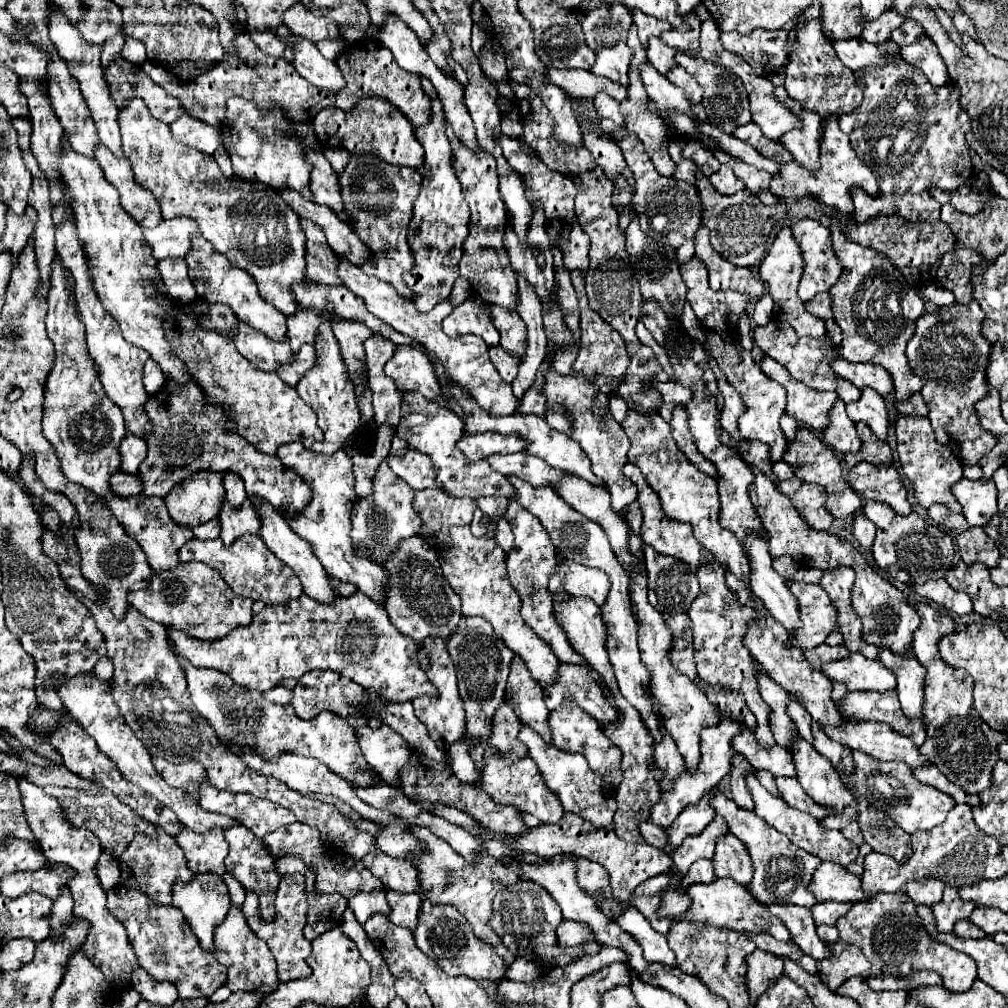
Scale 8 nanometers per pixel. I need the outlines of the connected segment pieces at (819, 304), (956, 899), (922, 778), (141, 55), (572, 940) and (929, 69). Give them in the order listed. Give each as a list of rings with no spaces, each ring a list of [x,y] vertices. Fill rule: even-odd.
[[[818,293],[812,301],[806,303],[806,309],[812,311],[820,319],[832,319],[832,309],[830,309],[830,295],[828,293]]]
[[[946,885],[944,889],[944,897],[942,901],[938,901],[936,905],[932,905],[932,913],[936,917],[936,927],[942,933],[952,931],[954,923],[958,919],[966,919],[970,917],[970,913],[974,911],[974,903],[972,901],[962,901],[958,895],[958,887]]]
[[[928,765],[928,767],[924,767],[924,769],[914,769],[914,777],[918,777],[920,783],[932,785],[932,787],[936,787],[936,789],[942,791],[942,793],[948,793],[950,797],[956,799],[956,803],[968,803],[970,807],[982,805],[978,795],[970,795],[970,793],[966,793],[964,789],[956,787],[952,781],[948,781],[948,779],[940,773],[940,769],[938,769],[936,765]]]
[[[128,37],[124,39],[124,47],[122,47],[122,57],[134,65],[142,65],[146,61],[146,51],[144,51],[144,45],[134,39],[134,37]]]
[[[562,921],[558,929],[558,937],[560,937],[560,945],[576,947],[586,939],[592,939],[592,933],[588,933],[588,929],[584,929],[582,925],[572,925],[572,921]]]
[[[926,37],[924,41],[918,41],[914,45],[902,47],[902,57],[904,57],[904,61],[924,69],[926,77],[932,85],[940,87],[948,81],[946,65],[944,65],[944,61],[942,61],[942,57],[940,57],[940,53],[930,37]]]

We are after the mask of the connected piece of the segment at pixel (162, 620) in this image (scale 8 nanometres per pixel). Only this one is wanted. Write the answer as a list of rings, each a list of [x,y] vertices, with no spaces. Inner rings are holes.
[[[200,561],[180,563],[176,569],[170,569],[170,573],[154,575],[148,589],[130,593],[130,605],[144,617],[166,627],[172,625],[174,629],[202,641],[218,641],[238,625],[248,625],[248,621],[252,621],[252,601],[236,597],[220,573]]]

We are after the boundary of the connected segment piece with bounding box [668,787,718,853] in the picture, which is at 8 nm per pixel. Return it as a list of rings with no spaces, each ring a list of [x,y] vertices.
[[[716,789],[708,791],[696,805],[688,805],[678,817],[676,821],[668,827],[668,839],[670,839],[670,847],[668,847],[668,853],[672,849],[676,849],[676,845],[680,845],[680,841],[684,841],[684,837],[690,837],[690,835],[696,835],[696,833],[702,833],[704,827],[714,819],[716,811],[714,807],[710,805],[710,799],[712,799],[712,793],[716,793]]]

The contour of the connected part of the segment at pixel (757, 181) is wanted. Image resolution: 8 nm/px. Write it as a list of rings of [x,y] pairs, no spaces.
[[[726,159],[726,163],[732,167],[732,171],[736,173],[736,177],[740,177],[746,185],[748,191],[752,191],[764,205],[772,205],[778,201],[778,197],[774,197],[770,191],[768,191],[768,185],[772,181],[772,175],[752,167],[752,165],[746,165],[738,159]]]

